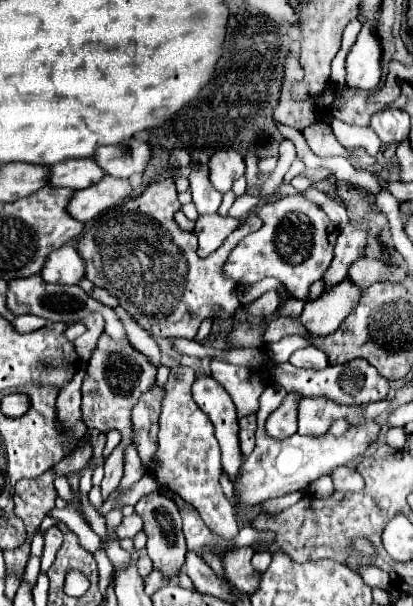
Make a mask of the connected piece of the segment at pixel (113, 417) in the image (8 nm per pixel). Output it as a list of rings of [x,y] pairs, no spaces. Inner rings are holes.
[[[103,333],[97,341],[97,347],[91,353],[91,359],[85,369],[85,379],[83,379],[83,421],[87,428],[97,429],[97,431],[109,431],[109,429],[119,429],[123,435],[123,441],[115,447],[115,451],[107,457],[105,461],[105,477],[101,481],[101,495],[103,501],[117,489],[121,477],[123,477],[123,449],[131,443],[131,409],[139,401],[141,393],[149,391],[151,385],[155,383],[157,369],[155,365],[149,365],[147,357],[137,353],[133,345],[129,345],[127,339],[115,341],[107,333]],[[95,367],[101,367],[95,371]]]

